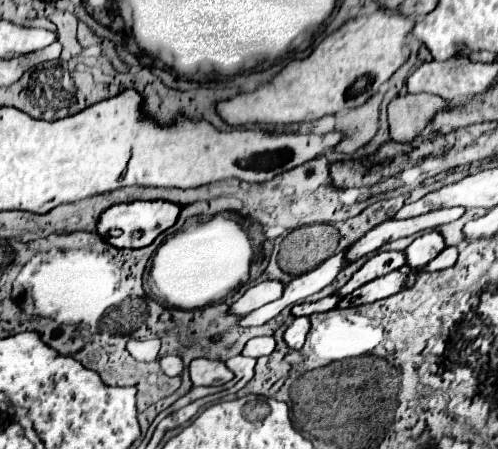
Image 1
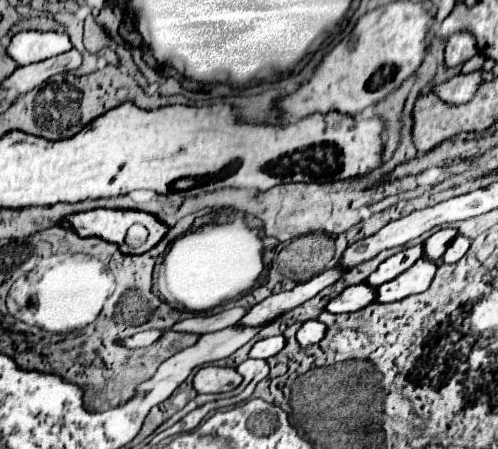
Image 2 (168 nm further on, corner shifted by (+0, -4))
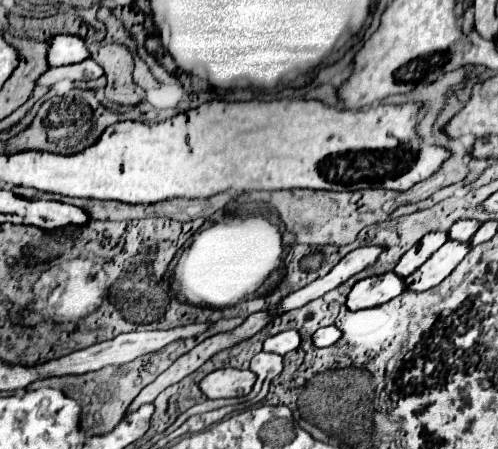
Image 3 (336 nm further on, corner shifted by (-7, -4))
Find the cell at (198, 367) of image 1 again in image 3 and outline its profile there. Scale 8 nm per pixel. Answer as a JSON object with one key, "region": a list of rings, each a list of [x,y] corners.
{"region":[[[224,368],[204,376],[200,382],[200,390],[208,398],[240,398],[250,394],[254,382],[256,374],[252,374],[250,370]]]}

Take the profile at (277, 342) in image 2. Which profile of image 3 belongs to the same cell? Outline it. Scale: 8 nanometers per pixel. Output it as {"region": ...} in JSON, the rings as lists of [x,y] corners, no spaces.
{"region":[[[286,330],[276,336],[270,336],[264,342],[264,350],[276,352],[276,354],[286,354],[290,350],[296,350],[300,346],[300,332],[298,330]]]}

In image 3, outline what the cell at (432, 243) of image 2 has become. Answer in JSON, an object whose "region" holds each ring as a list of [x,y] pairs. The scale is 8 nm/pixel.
{"region":[[[462,218],[462,220],[454,222],[454,226],[450,228],[448,236],[450,236],[450,240],[468,242],[480,226],[482,226],[482,222],[480,222],[480,220],[468,220],[468,218]]]}

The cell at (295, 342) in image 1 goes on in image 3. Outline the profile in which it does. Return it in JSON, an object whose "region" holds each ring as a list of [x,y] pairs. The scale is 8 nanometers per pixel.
{"region":[[[336,326],[320,328],[320,330],[316,330],[314,336],[312,336],[314,344],[320,346],[320,348],[324,348],[324,346],[332,346],[332,344],[336,344],[340,338],[342,338],[342,332],[340,332]]]}

